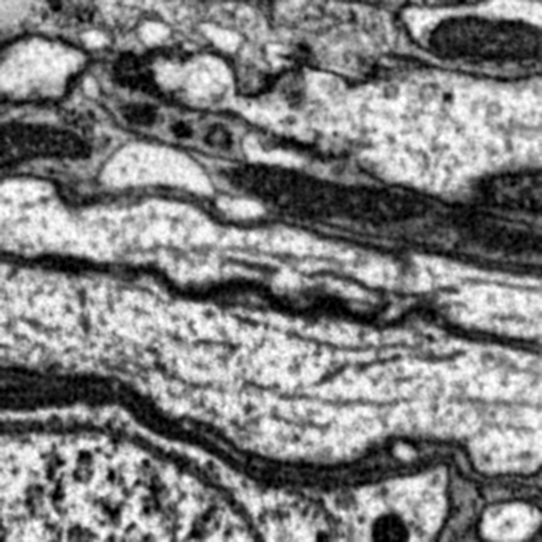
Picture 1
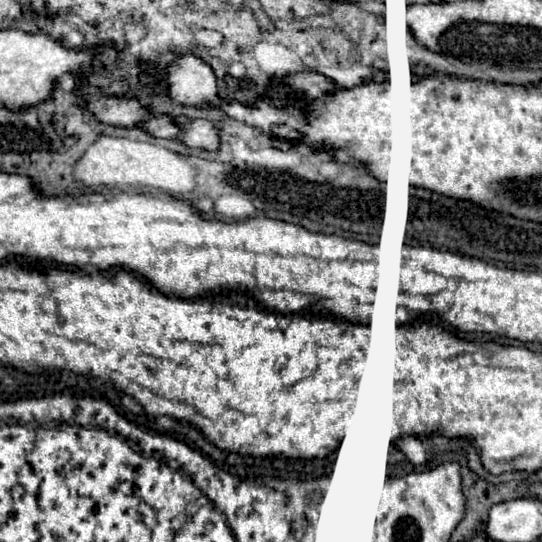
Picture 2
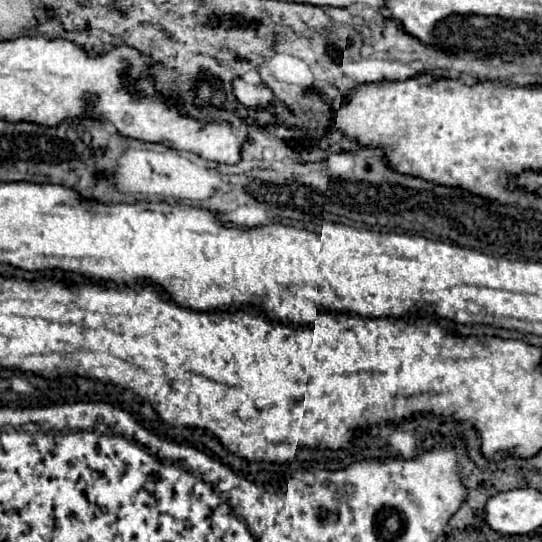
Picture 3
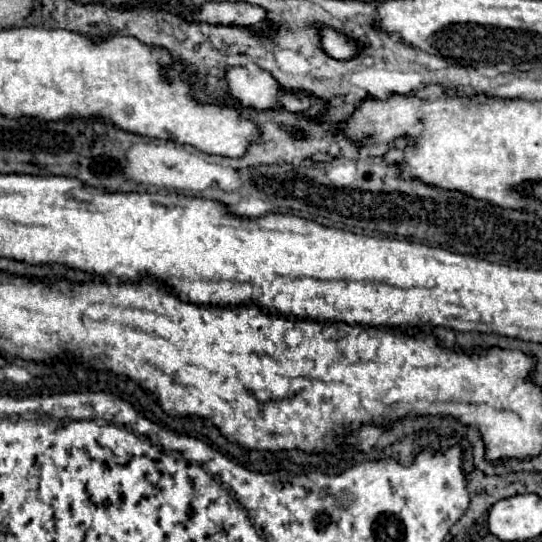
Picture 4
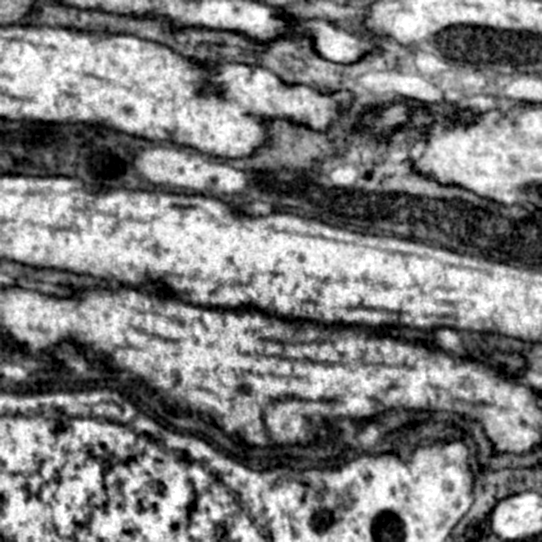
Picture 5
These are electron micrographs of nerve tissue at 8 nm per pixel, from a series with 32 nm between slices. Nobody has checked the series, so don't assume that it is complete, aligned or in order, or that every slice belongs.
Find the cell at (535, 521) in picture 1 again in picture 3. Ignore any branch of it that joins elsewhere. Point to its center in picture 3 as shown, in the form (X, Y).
(518, 512)

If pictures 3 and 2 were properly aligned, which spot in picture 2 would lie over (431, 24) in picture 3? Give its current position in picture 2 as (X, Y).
(438, 33)

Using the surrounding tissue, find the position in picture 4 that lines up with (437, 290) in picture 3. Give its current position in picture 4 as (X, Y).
(436, 298)

